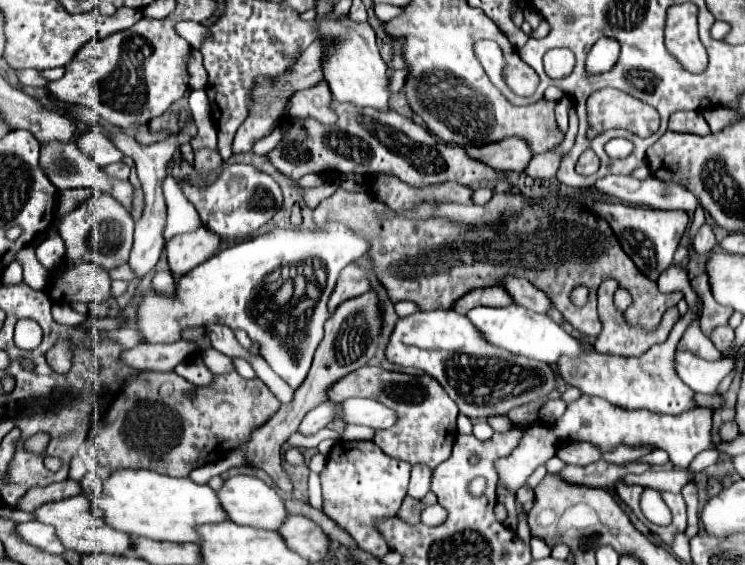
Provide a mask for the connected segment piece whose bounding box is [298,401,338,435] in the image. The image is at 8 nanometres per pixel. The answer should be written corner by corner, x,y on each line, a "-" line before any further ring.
326,401
326,403
314,407
312,411
306,413
306,417
302,419
298,431
302,435
314,435
314,433
318,433
322,427
326,427
328,423
332,423
336,419
336,407
338,405
332,403
332,401

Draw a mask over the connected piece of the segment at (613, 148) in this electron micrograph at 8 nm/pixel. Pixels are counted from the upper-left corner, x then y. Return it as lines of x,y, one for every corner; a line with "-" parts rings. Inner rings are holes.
612,139
610,145
606,147
606,151
610,153
610,157
618,159
618,157
626,157
632,153
632,143
628,143
628,139

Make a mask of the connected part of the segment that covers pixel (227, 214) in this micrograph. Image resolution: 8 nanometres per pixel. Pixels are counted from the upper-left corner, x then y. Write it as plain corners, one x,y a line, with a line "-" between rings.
234,163
208,183
190,183
178,181
186,199
196,207
202,225
220,235
222,239
244,239
250,237
258,227
266,225
282,207
282,191
278,183
252,165

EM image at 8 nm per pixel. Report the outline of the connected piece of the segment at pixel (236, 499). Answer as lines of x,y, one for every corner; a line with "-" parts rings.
234,475
224,481
220,491
216,491
222,509
228,513
228,519
238,525
248,525
254,529
276,531
280,523
286,519
288,511
284,507
284,499
278,495
274,487
268,487
262,479
252,475

